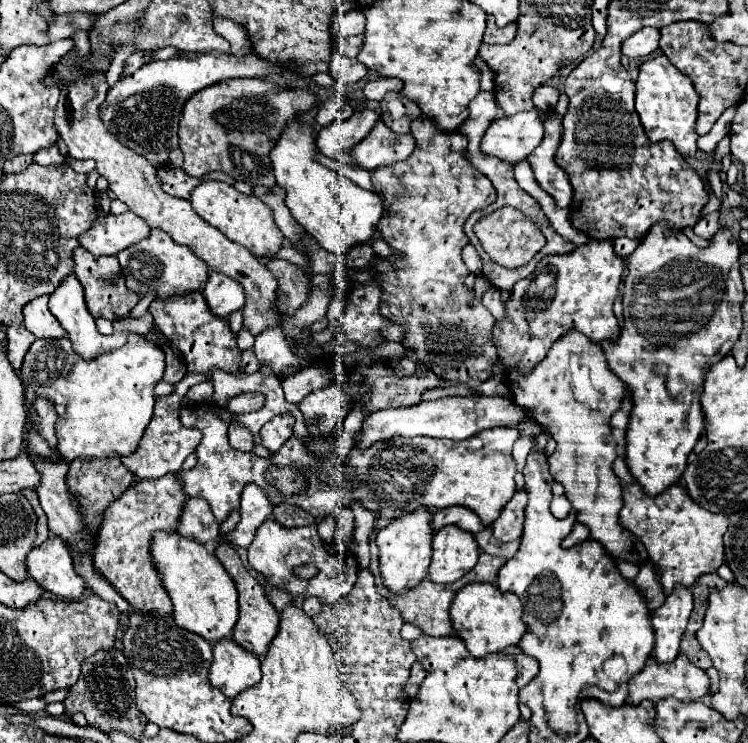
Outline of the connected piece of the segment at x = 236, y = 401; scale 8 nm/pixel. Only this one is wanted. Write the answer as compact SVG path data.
M245 393L245 395L237 395L227 403L227 411L233 415L239 413L251 413L251 411L259 411L265 403L265 397L261 393Z

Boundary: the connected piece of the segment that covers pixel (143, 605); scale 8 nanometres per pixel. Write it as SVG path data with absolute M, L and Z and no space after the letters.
M169 473L159 479L135 481L129 491L105 509L105 519L93 551L93 565L137 611L157 611L161 615L173 611L171 599L165 587L161 587L161 575L157 575L157 567L153 567L149 547L153 533L177 533L177 523L185 501L187 495L181 487L181 479L177 479L177 473Z

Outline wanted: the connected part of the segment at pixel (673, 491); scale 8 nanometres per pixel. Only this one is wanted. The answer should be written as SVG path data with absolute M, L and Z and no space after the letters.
M627 391L625 401L621 403L619 411L611 419L613 439L617 443L617 459L613 463L613 473L619 477L623 487L623 509L619 513L619 521L623 527L627 527L643 541L649 559L657 565L663 591L665 595L669 595L675 583L691 587L699 575L715 573L719 569L719 565L723 563L723 535L727 531L729 519L723 513L711 513L705 511L701 505L693 503L685 487L679 483L667 487L657 497L651 497L643 491L643 487L631 477L629 467L625 463L625 449L627 449L625 435L627 435L631 409L633 409L633 399L631 393Z

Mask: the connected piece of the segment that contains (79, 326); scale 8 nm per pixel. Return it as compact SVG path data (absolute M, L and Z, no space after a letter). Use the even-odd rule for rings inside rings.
M69 275L65 279L65 283L61 283L61 287L57 287L57 291L51 295L49 299L49 309L51 313L57 317L57 321L61 323L61 327L67 331L71 343L73 343L73 349L77 351L77 355L81 355L85 361L91 361L95 359L95 355L103 355L103 353L109 353L117 347L121 347L123 343L127 343L129 335L127 331L121 331L121 333L113 333L113 335L101 335L97 331L97 325L95 325L95 319L93 315L89 313L89 309L85 307L85 299L83 299L83 287L81 283L75 279L75 275Z

